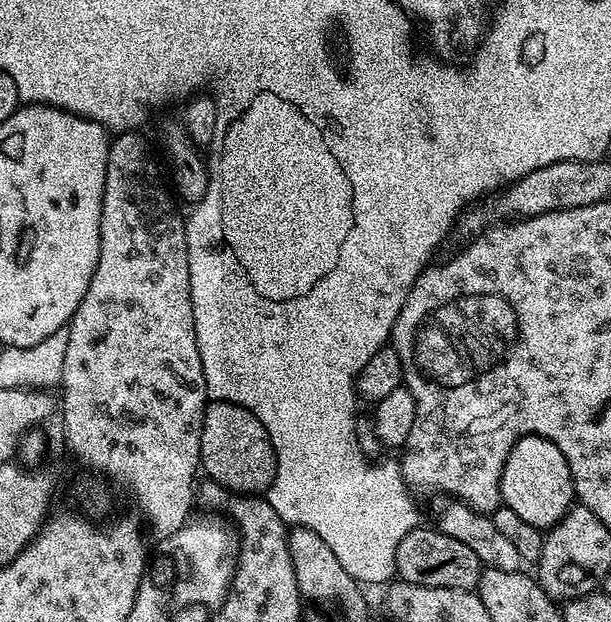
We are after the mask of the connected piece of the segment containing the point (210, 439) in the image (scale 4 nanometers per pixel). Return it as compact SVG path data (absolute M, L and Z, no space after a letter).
M223 400L207 403L200 430L200 458L201 471L231 494L265 494L274 485L278 463L268 430L239 404Z

